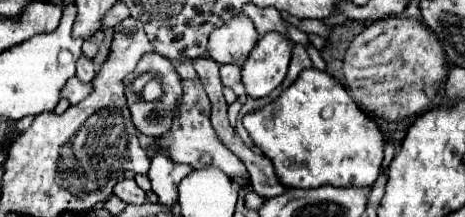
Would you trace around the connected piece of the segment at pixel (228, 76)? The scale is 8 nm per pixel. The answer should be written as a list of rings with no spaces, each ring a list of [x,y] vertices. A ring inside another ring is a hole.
[[[221,65],[221,83],[223,87],[229,87],[235,91],[239,101],[245,101],[245,91],[243,91],[243,83],[241,83],[241,67],[233,67],[233,65]]]

